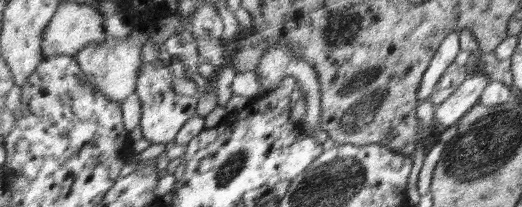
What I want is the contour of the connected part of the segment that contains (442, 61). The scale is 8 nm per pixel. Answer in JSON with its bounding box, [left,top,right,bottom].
[418,30,459,104]

